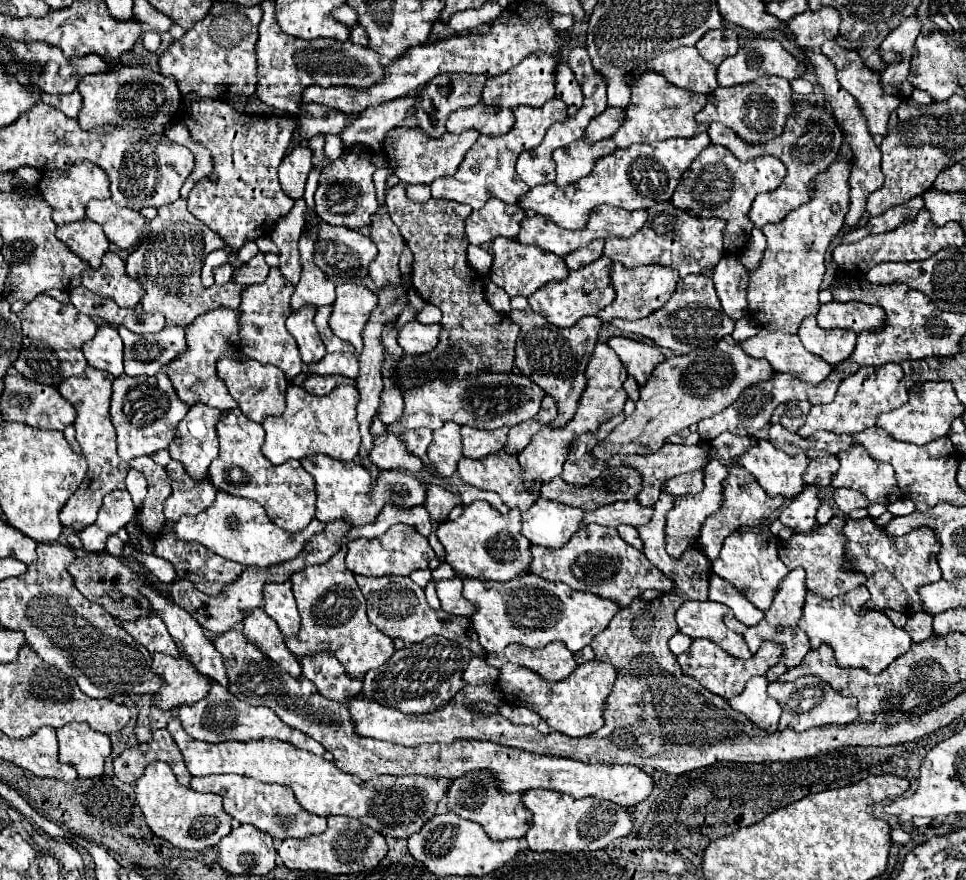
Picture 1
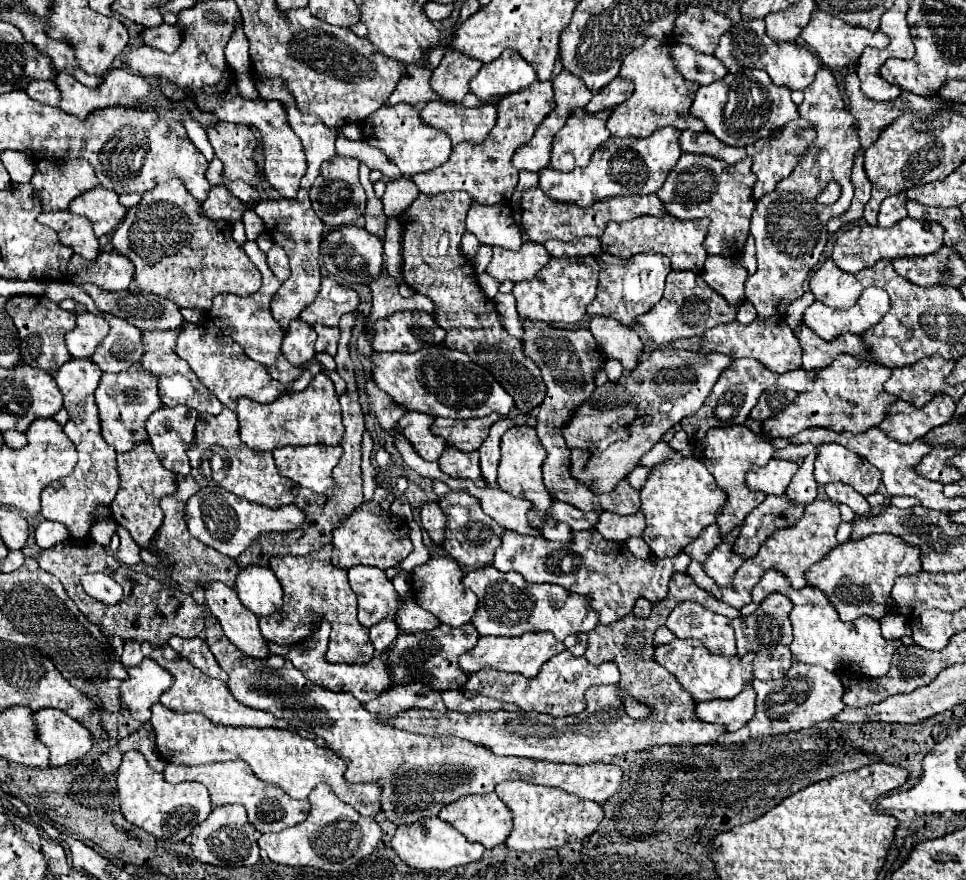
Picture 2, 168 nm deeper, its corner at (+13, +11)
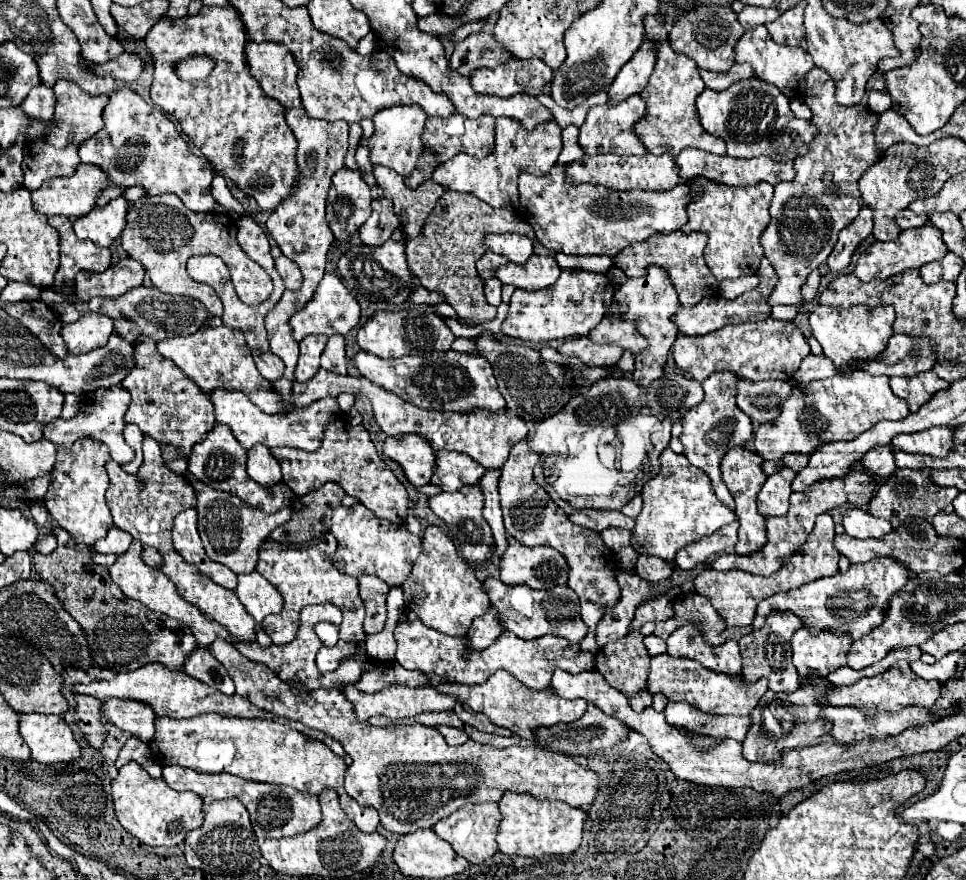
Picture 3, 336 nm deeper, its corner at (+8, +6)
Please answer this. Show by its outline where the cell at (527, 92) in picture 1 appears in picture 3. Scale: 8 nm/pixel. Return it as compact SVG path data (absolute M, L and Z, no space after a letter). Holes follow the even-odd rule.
M511 59L495 69L477 69L471 85L477 93L513 97L517 93L531 93L553 79L553 71L541 59Z

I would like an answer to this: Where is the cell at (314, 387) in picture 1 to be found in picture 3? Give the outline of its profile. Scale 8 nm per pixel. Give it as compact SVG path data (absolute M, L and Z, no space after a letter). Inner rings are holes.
M253 351L253 359L255 359L255 365L257 365L259 373L267 381L279 381L281 379L281 373L285 371L285 363L279 357L275 357L271 351L267 351L267 353Z

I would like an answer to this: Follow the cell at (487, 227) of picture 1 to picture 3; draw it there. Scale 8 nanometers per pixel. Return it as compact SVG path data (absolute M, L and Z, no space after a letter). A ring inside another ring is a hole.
M493 233L485 237L489 251L505 255L513 263L525 263L533 255L533 241L519 233Z

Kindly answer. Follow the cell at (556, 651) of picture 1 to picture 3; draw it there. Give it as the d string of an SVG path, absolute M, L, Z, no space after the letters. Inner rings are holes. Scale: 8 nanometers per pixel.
M405 611L399 617L397 629L395 629L395 641L397 641L395 661L399 665L403 665L405 669L419 669L423 673L435 673L437 677L443 677L447 683L457 683L457 685L479 685L479 683L485 683L485 679L493 675L495 671L505 669L529 689L541 691L549 687L549 681L555 669L565 669L567 673L583 673L595 667L593 653L583 653L579 645L573 645L553 635L525 641L525 639L519 639L515 633L503 633L501 637L497 637L497 641L491 647L483 651L467 653L466 636L443 635L441 631L427 627L417 617L417 613L409 613L409 611Z

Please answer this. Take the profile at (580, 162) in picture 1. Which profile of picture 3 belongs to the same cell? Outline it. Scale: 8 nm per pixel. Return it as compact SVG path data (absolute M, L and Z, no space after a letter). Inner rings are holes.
M629 97L629 101L623 101L621 105L595 105L589 109L585 123L579 127L579 145L585 151L587 157L603 155L603 153L615 153L615 155L643 155L645 147L635 137L633 125L643 117L645 113L645 101L637 97Z

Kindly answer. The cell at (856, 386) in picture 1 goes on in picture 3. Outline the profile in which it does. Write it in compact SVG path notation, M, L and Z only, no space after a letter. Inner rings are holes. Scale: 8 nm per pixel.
M855 369L851 373L841 373L829 379L795 385L793 395L783 403L781 415L769 423L759 425L759 429L755 431L755 451L763 459L781 459L785 453L813 453L823 443L851 441L883 419L903 419L907 415L909 407L891 391L889 377L873 377L861 369Z

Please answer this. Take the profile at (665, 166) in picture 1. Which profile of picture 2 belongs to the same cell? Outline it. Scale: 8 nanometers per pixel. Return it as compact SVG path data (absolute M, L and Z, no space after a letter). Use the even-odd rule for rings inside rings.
M660 128L660 132L654 132L644 140L612 136L594 152L586 168L574 168L572 172L556 172L552 168L540 170L540 188L554 200L576 202L582 208L596 200L602 200L604 196L652 194L664 184L666 176L672 172L682 154L678 138L680 132L676 132L674 128Z

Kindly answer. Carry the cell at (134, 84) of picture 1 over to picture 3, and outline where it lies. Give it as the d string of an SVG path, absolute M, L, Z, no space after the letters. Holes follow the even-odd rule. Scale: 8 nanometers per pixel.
M57 81L55 87L55 97L57 97L57 107L55 107L55 121L57 121L57 135L45 135L41 139L35 139L39 151L33 151L31 147L25 147L25 159L23 159L23 173L25 173L25 187L35 191L43 181L49 181L53 177L63 177L71 175L75 167L81 163L77 155L77 147L81 141L89 139L95 135L101 127L101 113L107 105L107 95L93 97L79 89L79 85L73 85L71 81Z

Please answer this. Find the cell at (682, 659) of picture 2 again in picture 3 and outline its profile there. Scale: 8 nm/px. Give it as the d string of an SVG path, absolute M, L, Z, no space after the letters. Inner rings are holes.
M669 653L651 657L651 669L649 669L649 693L663 693L671 701L685 701L703 713L711 715L751 715L753 707L759 703L759 699L767 691L767 681L755 681L749 683L743 677L725 677L723 673L713 673L711 669L703 669L693 659L687 657L671 657Z

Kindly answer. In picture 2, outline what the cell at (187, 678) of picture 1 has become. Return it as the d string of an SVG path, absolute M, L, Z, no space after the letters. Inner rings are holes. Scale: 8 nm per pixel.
M144 660L144 664L130 668L128 678L122 680L118 688L120 702L130 710L134 720L148 722L152 704L160 700L160 692L164 692L168 684L172 684L172 676L154 660Z

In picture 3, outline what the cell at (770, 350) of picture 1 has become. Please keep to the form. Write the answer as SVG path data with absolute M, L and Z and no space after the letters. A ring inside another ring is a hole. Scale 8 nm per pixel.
M765 319L759 323L725 325L707 335L693 335L693 337L677 335L671 351L677 367L689 371L689 375L697 381L705 381L713 371L721 369L735 371L739 377L749 381L765 381L765 379L789 381L793 373L799 369L801 359L809 355L809 345L801 329L793 321Z

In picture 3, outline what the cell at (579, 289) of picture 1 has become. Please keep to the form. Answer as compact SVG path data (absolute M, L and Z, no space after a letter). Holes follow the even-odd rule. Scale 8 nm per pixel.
M563 269L555 285L541 291L525 291L517 289L509 303L509 315L503 321L503 333L509 337L529 339L529 341L549 341L549 339L561 339L571 335L587 335L605 315L607 305L613 301L613 283L605 273L593 273L583 269Z

